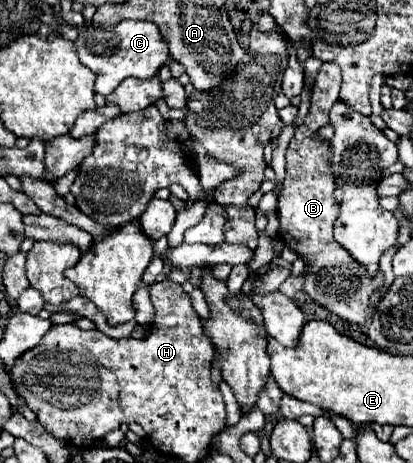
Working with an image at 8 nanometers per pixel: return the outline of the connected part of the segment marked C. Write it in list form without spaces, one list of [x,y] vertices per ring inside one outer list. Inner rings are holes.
[[[121,21],[117,25],[85,23],[79,27],[79,39],[75,45],[79,61],[97,75],[95,91],[101,95],[115,91],[115,87],[127,77],[151,79],[169,59],[169,49],[163,35],[157,25],[147,21]]]

